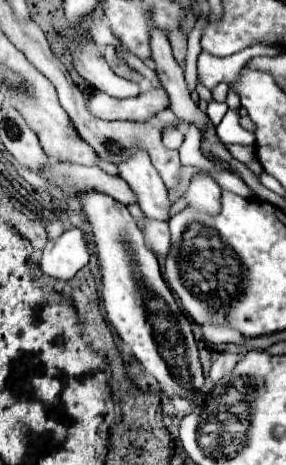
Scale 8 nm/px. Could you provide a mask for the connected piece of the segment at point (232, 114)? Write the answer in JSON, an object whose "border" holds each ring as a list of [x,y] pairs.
{"border":[[[228,108],[226,116],[222,118],[222,122],[216,126],[216,134],[224,144],[244,144],[250,146],[254,144],[254,134],[246,132],[240,128],[238,124],[238,110],[236,108]]]}

